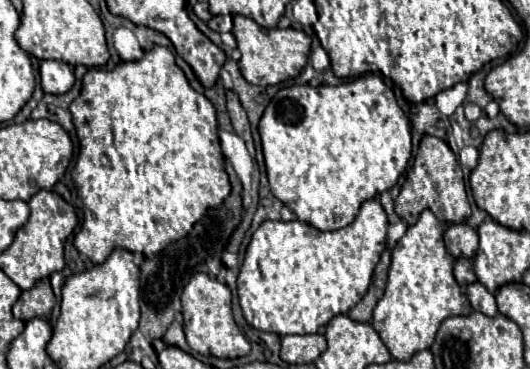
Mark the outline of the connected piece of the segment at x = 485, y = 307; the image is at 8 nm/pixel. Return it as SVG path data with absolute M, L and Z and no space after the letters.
M476 281L474 285L468 285L466 295L468 295L468 299L470 299L474 311L480 311L480 313L490 315L490 317L494 317L494 315L498 313L498 309L496 309L496 301L494 301L494 295L492 295L482 283Z

